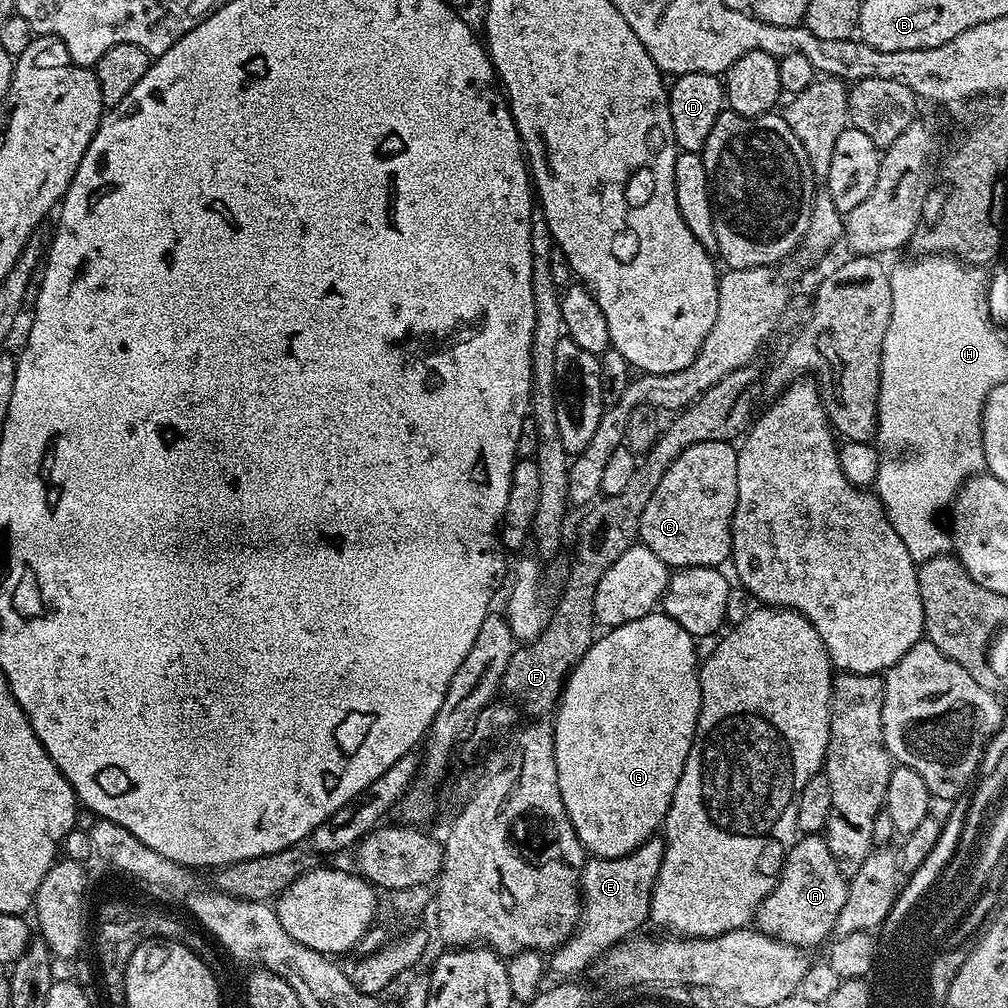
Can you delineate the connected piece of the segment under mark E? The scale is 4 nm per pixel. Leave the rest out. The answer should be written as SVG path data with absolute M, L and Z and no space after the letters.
M653 838L638 846L629 856L617 860L592 858L585 863L580 874L582 889L582 919L571 940L555 949L550 956L550 968L560 978L576 978L596 959L629 939L644 920L649 919L652 910L652 888L656 885L658 872L664 857L663 839Z

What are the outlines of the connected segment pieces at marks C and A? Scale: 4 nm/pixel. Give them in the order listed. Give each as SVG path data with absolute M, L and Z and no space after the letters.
M729 441L698 442L662 474L646 510L642 510L639 543L654 550L669 569L720 568L732 554L732 519L738 498L737 449Z
M804 834L793 844L784 860L780 871L780 879L776 882L776 888L760 904L760 909L755 914L754 924L761 932L772 936L782 943L792 944L795 948L811 950L815 944L820 944L829 935L833 935L842 906L846 906L846 898L850 884L845 873L838 870L838 860L830 850L827 839L820 834Z

